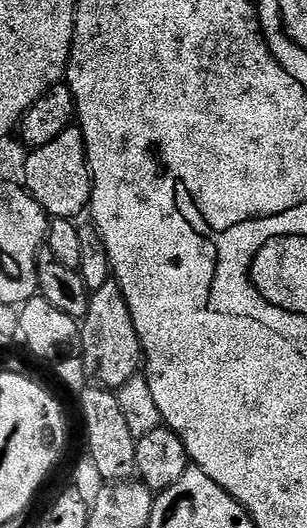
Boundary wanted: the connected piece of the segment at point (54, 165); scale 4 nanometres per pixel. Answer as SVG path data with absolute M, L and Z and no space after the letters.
M70 127L65 129L59 135L55 135L55 139L51 139L51 143L43 143L43 147L39 147L38 149L33 149L30 152L29 158L27 159L27 171L25 172L25 179L23 182L23 188L25 192L29 193L37 200L37 202L42 205L45 209L46 214L50 218L54 217L68 217L70 219L80 218L80 213L83 214L89 208L89 200L91 199L91 191L93 190L93 181L89 177L89 164L87 163L87 151L85 150L85 140L83 139L83 135L81 134L80 128Z

